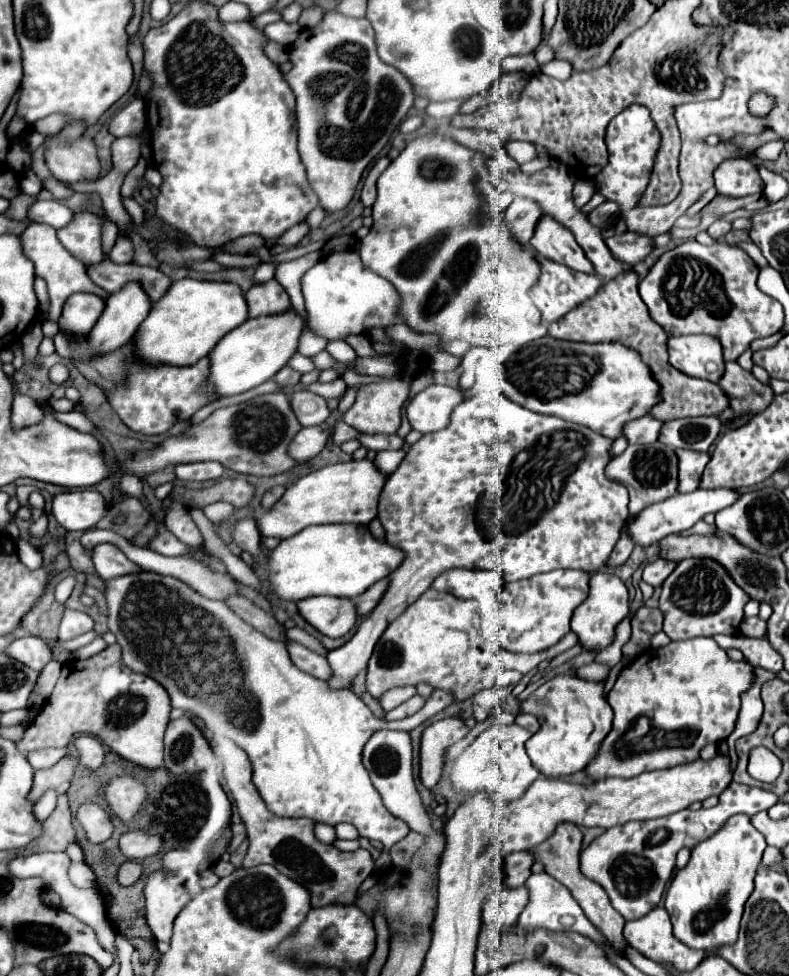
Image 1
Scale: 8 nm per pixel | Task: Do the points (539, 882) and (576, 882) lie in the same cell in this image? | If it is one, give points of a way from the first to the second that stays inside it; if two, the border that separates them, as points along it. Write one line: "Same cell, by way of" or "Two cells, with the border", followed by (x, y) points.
Two cells, with the border (545, 870), (556, 881), (559, 881), (564, 887), (568, 888), (572, 897), (578, 902), (582, 911), (590, 920)

